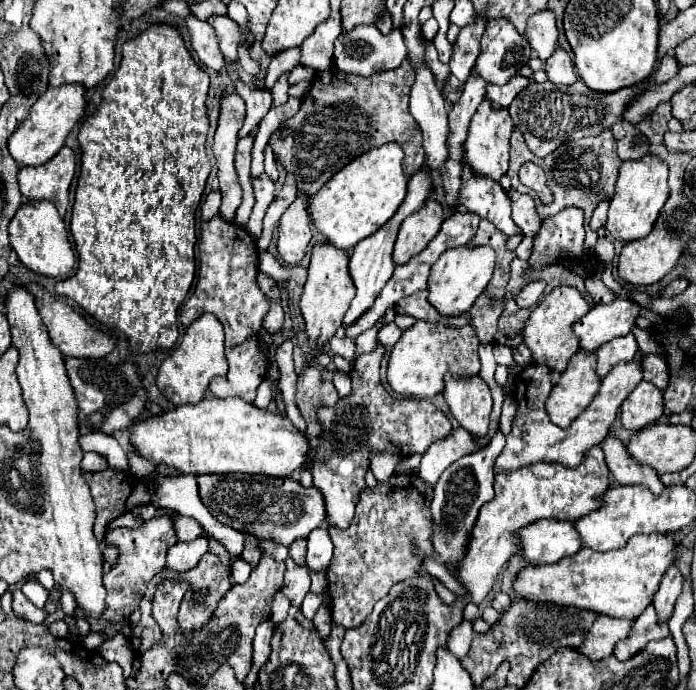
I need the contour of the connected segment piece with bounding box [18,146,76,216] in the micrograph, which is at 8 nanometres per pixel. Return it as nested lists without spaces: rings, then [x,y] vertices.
[[[64,146],[54,158],[50,158],[42,166],[20,168],[20,192],[26,200],[50,200],[58,208],[60,216],[64,216],[68,208],[68,190],[74,178],[74,170],[74,150]]]

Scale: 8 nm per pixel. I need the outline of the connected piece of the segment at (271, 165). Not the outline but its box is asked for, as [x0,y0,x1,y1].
[264,144,279,183]

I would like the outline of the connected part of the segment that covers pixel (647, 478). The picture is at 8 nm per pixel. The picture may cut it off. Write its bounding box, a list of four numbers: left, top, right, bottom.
[600,436,664,494]

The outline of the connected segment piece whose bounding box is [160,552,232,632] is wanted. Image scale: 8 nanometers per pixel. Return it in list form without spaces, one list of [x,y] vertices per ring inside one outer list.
[[[204,554],[198,562],[198,566],[194,566],[192,570],[186,570],[186,572],[162,572],[160,578],[180,578],[180,580],[188,580],[192,582],[192,588],[184,594],[184,600],[180,604],[180,612],[178,612],[178,622],[180,622],[180,628],[184,632],[192,632],[192,630],[198,630],[204,622],[208,622],[210,618],[210,610],[216,608],[216,604],[220,602],[220,598],[232,588],[232,582],[230,582],[230,570],[226,570],[222,566],[222,562],[214,556],[214,554]]]

